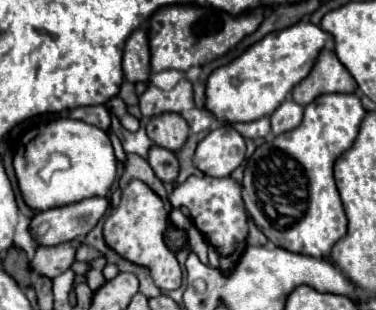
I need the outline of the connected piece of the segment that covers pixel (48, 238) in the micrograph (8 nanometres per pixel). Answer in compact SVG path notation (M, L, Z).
M88 197L72 205L40 211L30 221L30 235L36 245L58 245L84 237L106 213L110 197Z

